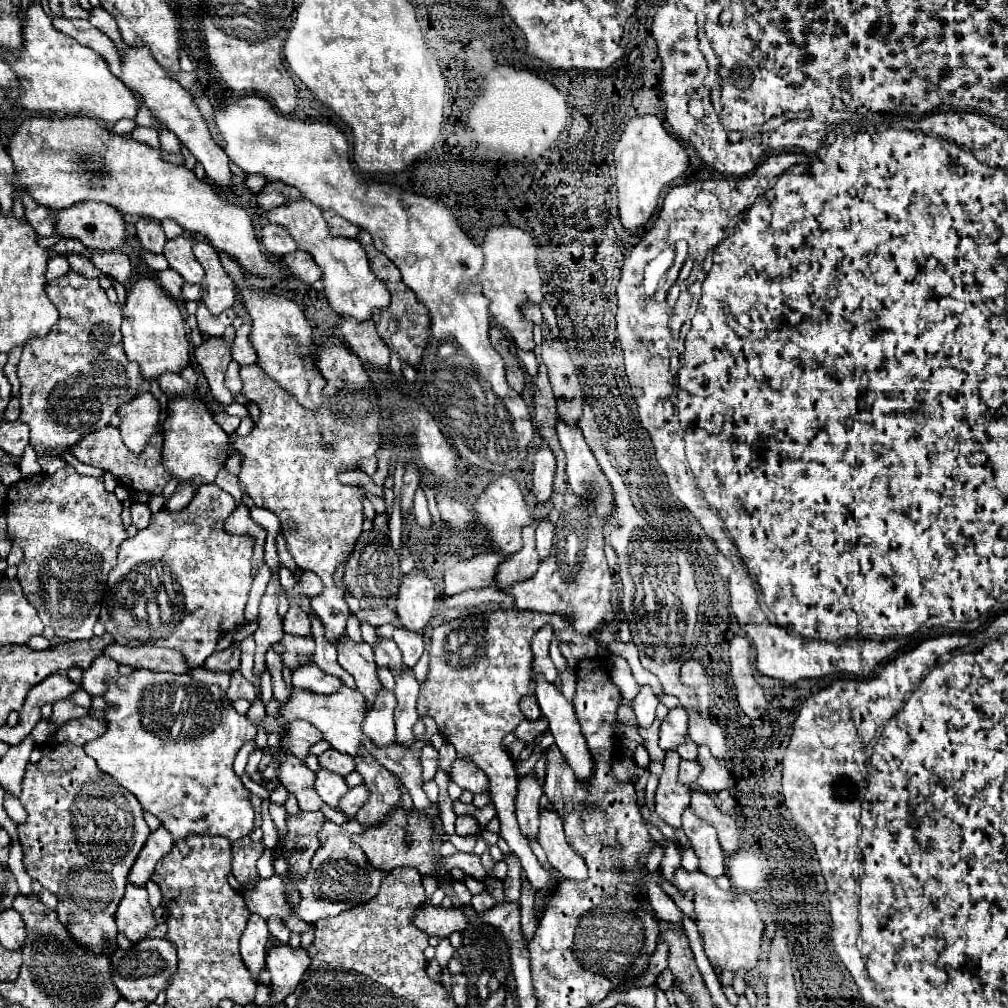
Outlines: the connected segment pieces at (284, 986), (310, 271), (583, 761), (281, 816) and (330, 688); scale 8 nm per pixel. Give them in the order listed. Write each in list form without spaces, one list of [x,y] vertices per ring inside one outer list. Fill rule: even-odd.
[[[275,945],[273,949],[269,949],[269,953],[267,953],[267,969],[269,969],[269,973],[271,973],[273,1005],[285,1001],[285,997],[295,991],[295,987],[301,983],[305,971],[307,971],[309,963],[311,963],[309,953],[307,953],[307,949],[303,949],[303,947],[293,949],[291,945]]]
[[[295,249],[293,253],[287,253],[283,257],[283,265],[295,275],[299,277],[303,283],[315,283],[321,279],[321,267],[313,261],[313,257],[309,253],[305,253],[303,249]]]
[[[537,675],[533,681],[535,681],[535,697],[537,697],[537,703],[539,703],[539,707],[541,707],[543,717],[549,721],[549,731],[551,731],[553,737],[555,737],[555,745],[561,749],[565,761],[567,761],[569,767],[577,773],[577,777],[583,779],[583,781],[589,779],[591,773],[593,773],[593,771],[591,771],[593,761],[591,761],[591,753],[589,753],[589,749],[587,749],[585,737],[583,737],[581,729],[579,729],[579,723],[577,723],[573,705],[571,705],[571,703],[561,695],[561,691],[559,691],[553,683],[549,683],[543,675],[541,675],[541,677]]]
[[[271,803],[271,805],[269,805],[269,813],[271,813],[273,823],[275,823],[277,829],[279,829],[279,839],[285,839],[285,835],[287,835],[287,823],[285,823],[287,811],[285,811],[285,807]]]
[[[315,663],[307,665],[307,667],[299,667],[293,671],[293,685],[295,687],[307,687],[315,693],[323,693],[323,695],[331,695],[337,693],[339,687],[343,685],[343,681],[339,677],[333,677],[325,671],[321,671]]]

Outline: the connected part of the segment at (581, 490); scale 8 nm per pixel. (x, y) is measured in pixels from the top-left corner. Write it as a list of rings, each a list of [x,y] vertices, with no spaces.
[[[561,419],[557,421],[557,433],[559,433],[559,443],[565,451],[565,457],[567,457],[567,477],[569,477],[569,487],[573,493],[577,495],[583,495],[583,497],[589,497],[595,505],[595,511],[599,513],[599,517],[607,519],[609,513],[613,511],[613,491],[611,491],[611,485],[607,481],[607,477],[603,475],[597,459],[593,457],[591,449],[587,447],[585,439],[583,439],[583,433],[577,425],[565,425]]]

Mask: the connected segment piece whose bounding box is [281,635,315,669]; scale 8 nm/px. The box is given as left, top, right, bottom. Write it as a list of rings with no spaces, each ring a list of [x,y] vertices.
[[[285,635],[283,645],[285,645],[285,653],[281,657],[289,669],[297,667],[297,659],[295,659],[297,653],[313,653],[313,649],[315,649],[313,637],[289,637],[289,635]]]

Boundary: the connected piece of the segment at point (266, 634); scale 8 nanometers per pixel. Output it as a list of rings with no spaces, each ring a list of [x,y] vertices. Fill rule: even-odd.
[[[277,569],[277,571],[273,571],[271,581],[267,583],[267,591],[261,599],[259,629],[253,633],[253,639],[257,643],[257,653],[255,653],[255,677],[257,679],[263,673],[265,651],[283,637],[283,623],[277,615],[277,607],[279,607],[277,597],[279,597],[279,593],[281,593],[281,585],[279,585],[279,569]]]

